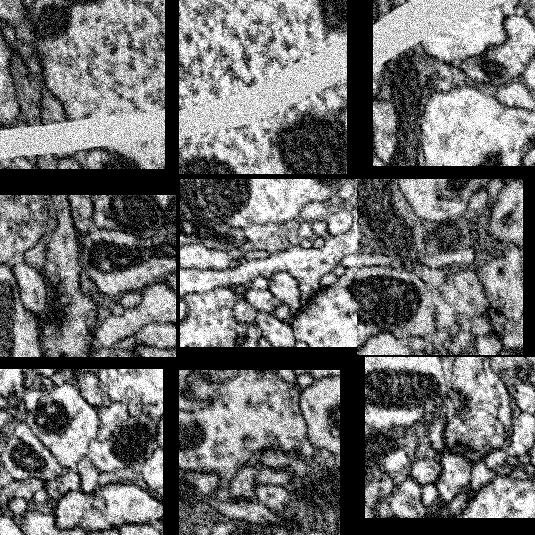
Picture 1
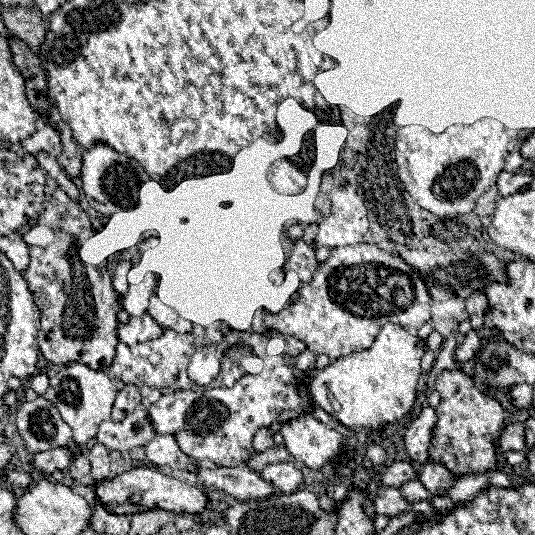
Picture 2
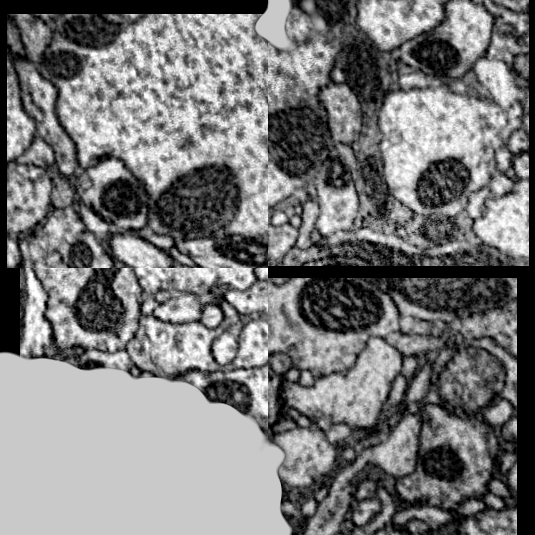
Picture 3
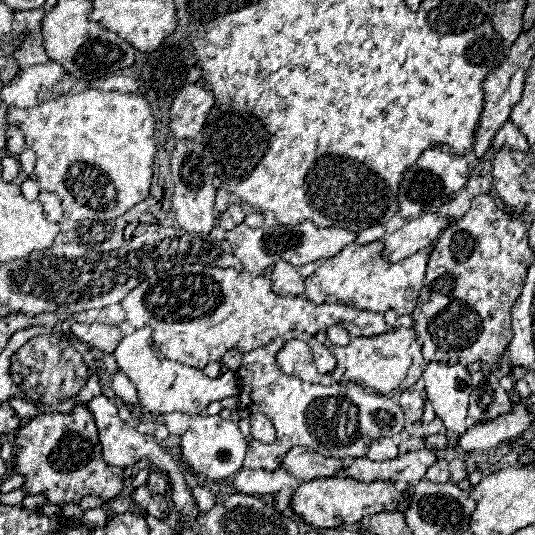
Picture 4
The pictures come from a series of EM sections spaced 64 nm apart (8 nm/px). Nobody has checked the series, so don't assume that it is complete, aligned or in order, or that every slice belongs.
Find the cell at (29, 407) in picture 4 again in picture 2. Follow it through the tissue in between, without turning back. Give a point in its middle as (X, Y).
(522, 395)

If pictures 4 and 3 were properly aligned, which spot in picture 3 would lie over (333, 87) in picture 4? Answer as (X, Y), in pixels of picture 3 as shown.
(208, 100)

